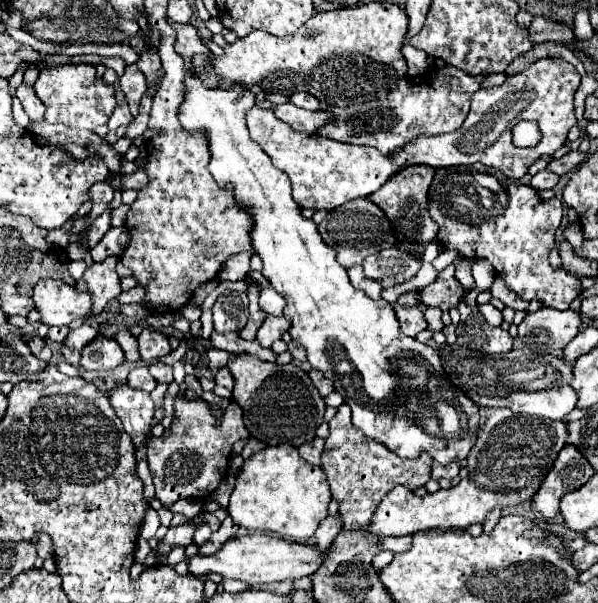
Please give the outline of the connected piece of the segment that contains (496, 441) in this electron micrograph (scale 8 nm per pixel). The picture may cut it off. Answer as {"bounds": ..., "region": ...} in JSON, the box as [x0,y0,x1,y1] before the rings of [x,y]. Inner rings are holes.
{"bounds":[363,408,567,538],"region":[[[481,408],[479,424],[479,438],[467,456],[467,478],[449,490],[425,494],[425,498],[419,498],[407,488],[397,486],[381,500],[369,526],[365,526],[363,532],[369,532],[377,538],[389,538],[413,536],[417,532],[431,530],[465,530],[471,524],[483,524],[485,516],[497,506],[507,508],[531,500],[547,476],[547,470],[551,470],[559,450],[565,446],[567,424],[555,420],[531,422],[525,414],[515,414],[507,408]]]}

